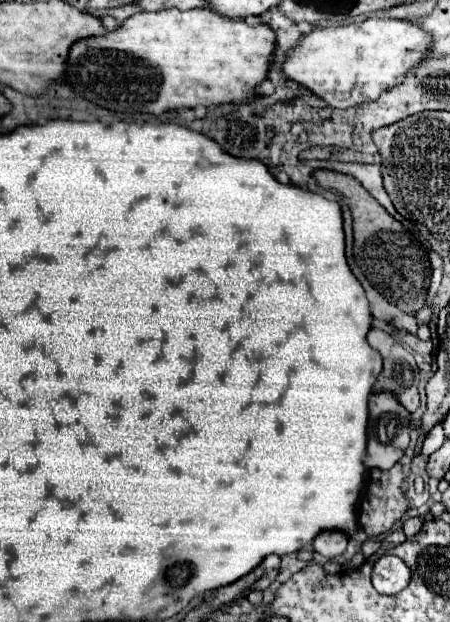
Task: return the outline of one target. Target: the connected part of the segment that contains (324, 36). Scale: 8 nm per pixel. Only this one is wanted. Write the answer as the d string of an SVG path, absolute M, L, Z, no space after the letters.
M370 17L362 23L352 23L352 25L314 27L292 47L286 61L282 63L282 71L288 79L306 87L310 93L326 101L330 107L348 109L366 101L376 101L384 89L390 89L390 85L398 85L398 81L402 81L406 71L424 59L426 49L428 49L428 37L426 33L422 33L422 29L418 29L418 25L410 21Z

